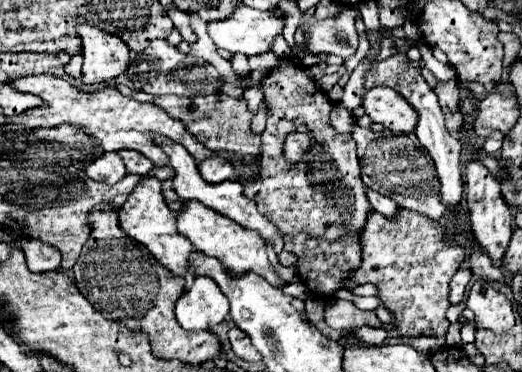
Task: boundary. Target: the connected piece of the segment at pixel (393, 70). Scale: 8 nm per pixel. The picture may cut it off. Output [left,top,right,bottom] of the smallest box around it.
[365,53,465,211]

